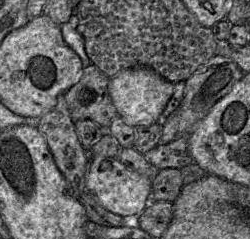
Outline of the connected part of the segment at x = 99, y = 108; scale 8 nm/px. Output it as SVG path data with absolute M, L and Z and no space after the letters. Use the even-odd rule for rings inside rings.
M94 64L83 69L79 81L65 93L73 123L89 119L100 127L109 127L119 117L109 94L109 80Z

